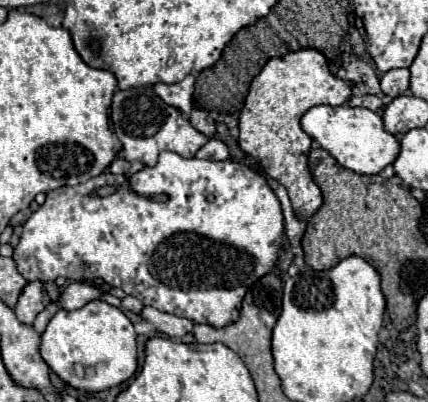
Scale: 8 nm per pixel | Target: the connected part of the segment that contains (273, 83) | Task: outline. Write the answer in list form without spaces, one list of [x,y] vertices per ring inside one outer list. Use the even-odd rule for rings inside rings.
[[[299,49],[283,57],[271,57],[249,85],[249,93],[239,115],[239,147],[257,159],[269,177],[285,185],[293,211],[299,219],[309,219],[323,203],[321,191],[313,183],[307,167],[311,139],[301,129],[299,119],[313,106],[337,107],[349,97],[351,83],[333,77],[325,57],[317,49]]]

